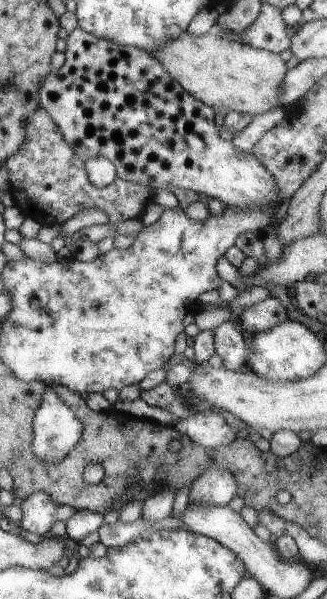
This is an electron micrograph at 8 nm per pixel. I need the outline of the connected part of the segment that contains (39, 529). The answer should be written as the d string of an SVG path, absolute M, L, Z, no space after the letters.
M35 492L31 496L22 499L20 505L22 510L22 520L18 523L20 528L39 534L39 536L48 536L51 526L55 520L55 510L58 505L51 500L49 494L45 492Z

